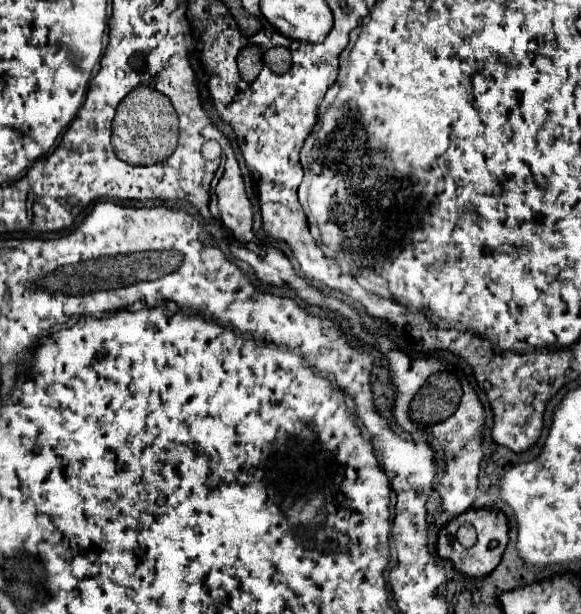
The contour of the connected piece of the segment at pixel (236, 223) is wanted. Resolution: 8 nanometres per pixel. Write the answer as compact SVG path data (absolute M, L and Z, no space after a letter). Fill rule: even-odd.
M228 154L226 158L226 176L222 176L222 180L218 182L216 194L218 194L220 218L234 232L234 238L238 242L258 242L252 230L254 216L252 216L252 204L244 190L242 170L232 154Z

